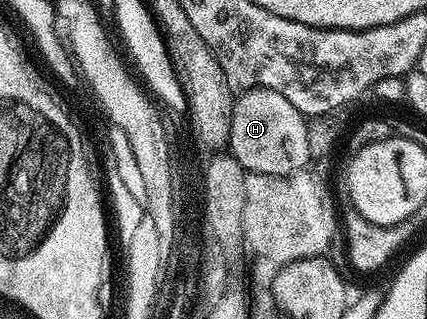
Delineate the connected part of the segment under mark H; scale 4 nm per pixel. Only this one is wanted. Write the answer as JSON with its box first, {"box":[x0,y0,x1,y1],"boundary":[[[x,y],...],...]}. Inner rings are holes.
{"box":[229,90,312,174],"boundary":[[[244,90],[235,97],[230,117],[229,153],[252,174],[297,174],[305,171],[312,159],[308,152],[307,119],[292,108],[280,92]]]}

